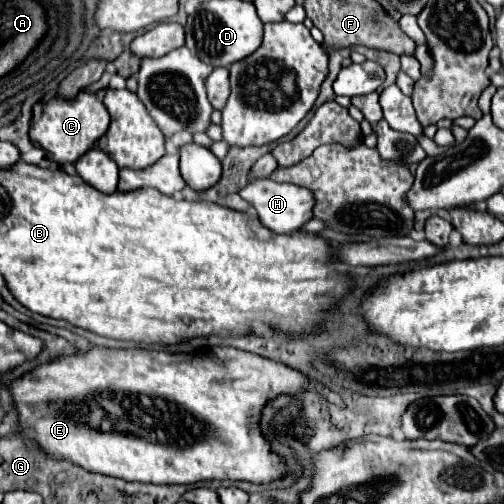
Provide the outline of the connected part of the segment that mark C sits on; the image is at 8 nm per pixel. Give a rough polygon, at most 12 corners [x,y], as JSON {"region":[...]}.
{"region":[[91,92],[51,98],[29,138],[77,162],[109,128]]}

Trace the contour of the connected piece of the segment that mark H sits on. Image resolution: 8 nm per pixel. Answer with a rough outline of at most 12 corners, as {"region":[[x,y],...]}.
{"region":[[251,182],[239,196],[259,222],[291,234],[311,220],[307,188]]}

